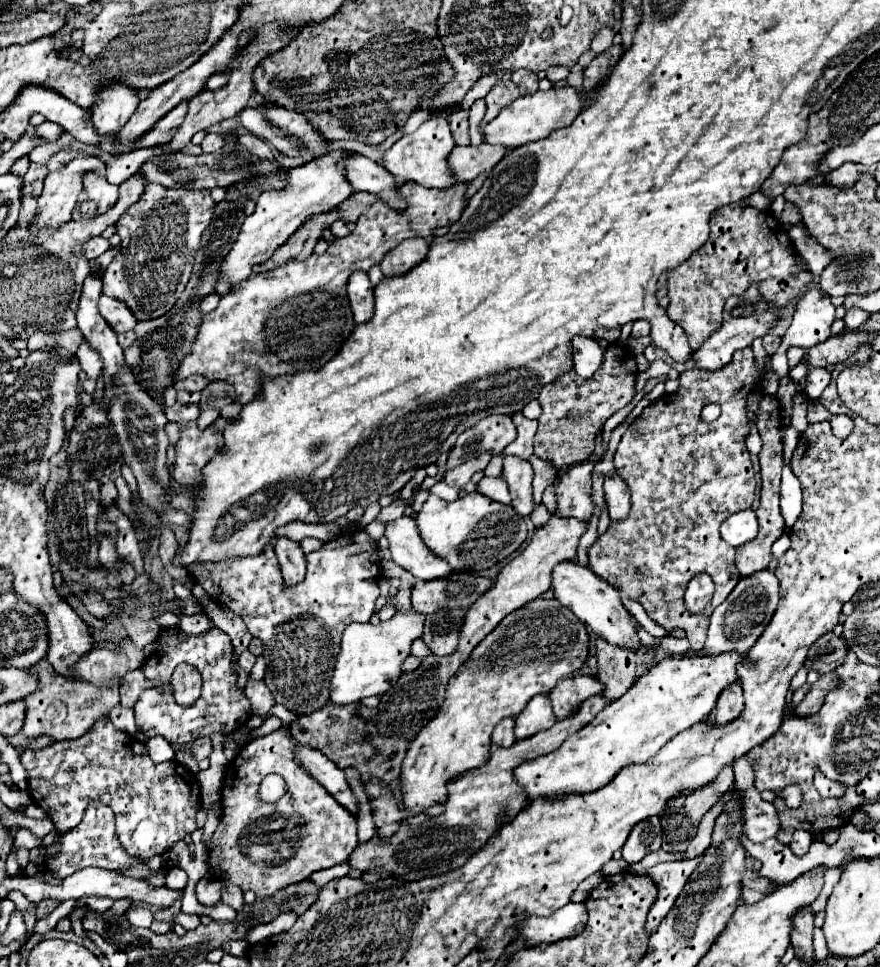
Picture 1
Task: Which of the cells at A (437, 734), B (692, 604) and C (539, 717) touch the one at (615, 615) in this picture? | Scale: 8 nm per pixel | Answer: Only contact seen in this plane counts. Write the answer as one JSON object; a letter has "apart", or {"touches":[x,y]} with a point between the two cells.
{"A":{"touches":[571,611]},"B":"apart","C":"apart"}

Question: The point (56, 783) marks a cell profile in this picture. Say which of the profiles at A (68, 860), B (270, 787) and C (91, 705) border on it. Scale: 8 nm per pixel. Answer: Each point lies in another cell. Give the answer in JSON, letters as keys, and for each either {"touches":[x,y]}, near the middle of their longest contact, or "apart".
{"A":{"touches":[114,828]},"B":"apart","C":{"touches":[83,734]}}

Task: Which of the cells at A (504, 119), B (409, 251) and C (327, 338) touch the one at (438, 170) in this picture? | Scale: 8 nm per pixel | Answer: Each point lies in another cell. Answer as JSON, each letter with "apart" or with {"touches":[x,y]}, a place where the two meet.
{"A":"apart","B":"apart","C":{"touches":[425,185]}}

